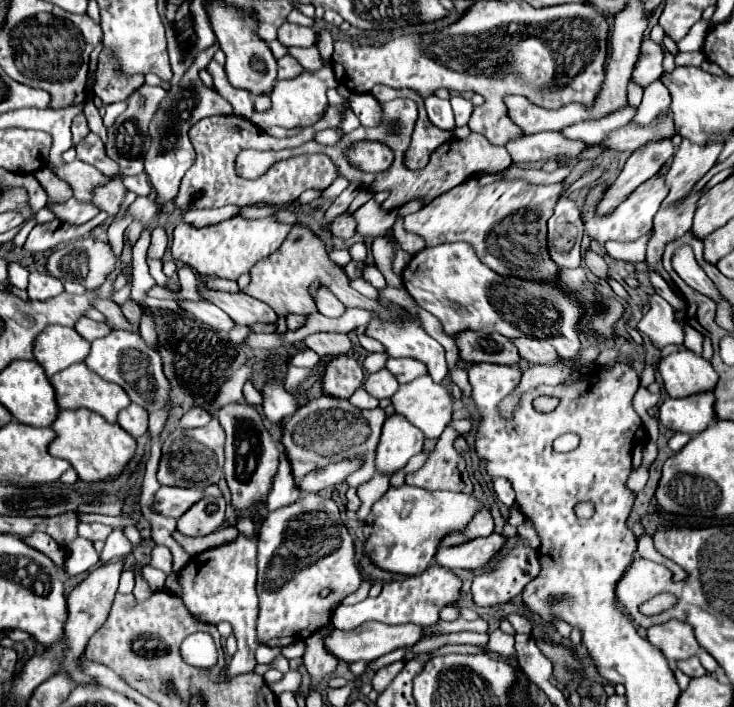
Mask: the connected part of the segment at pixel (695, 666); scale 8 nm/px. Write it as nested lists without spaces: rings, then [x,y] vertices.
[[[691,656],[691,658],[687,658],[687,660],[677,660],[677,668],[679,668],[683,674],[691,676],[691,678],[705,676],[705,668],[701,666],[701,662],[699,662],[697,656]]]

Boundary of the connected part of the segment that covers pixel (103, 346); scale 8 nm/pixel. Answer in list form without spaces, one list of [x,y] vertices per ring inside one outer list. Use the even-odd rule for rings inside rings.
[[[113,330],[109,336],[97,338],[91,344],[91,352],[85,358],[85,364],[103,380],[119,384],[131,402],[143,406],[149,412],[171,404],[171,386],[161,370],[161,358],[139,334],[133,334],[129,330]]]

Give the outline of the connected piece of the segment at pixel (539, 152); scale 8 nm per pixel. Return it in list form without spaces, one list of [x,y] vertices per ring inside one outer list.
[[[539,132],[515,138],[507,142],[505,148],[515,164],[531,164],[557,156],[579,156],[585,148],[585,142],[567,140],[561,132]]]

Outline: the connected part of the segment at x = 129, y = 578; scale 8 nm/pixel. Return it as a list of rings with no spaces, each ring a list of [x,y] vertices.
[[[125,570],[125,572],[123,572],[120,577],[119,593],[131,593],[133,586],[135,586],[135,574],[133,574],[133,572],[129,572],[129,570]]]

